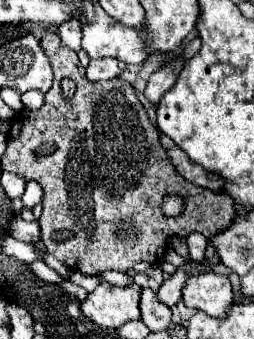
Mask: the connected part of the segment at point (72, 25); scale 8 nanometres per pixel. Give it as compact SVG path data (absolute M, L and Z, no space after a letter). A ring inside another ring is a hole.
M74 17L58 27L58 33L62 37L62 45L66 45L74 51L80 51L80 37L82 37L80 25L82 25L82 21L76 21L76 17Z

